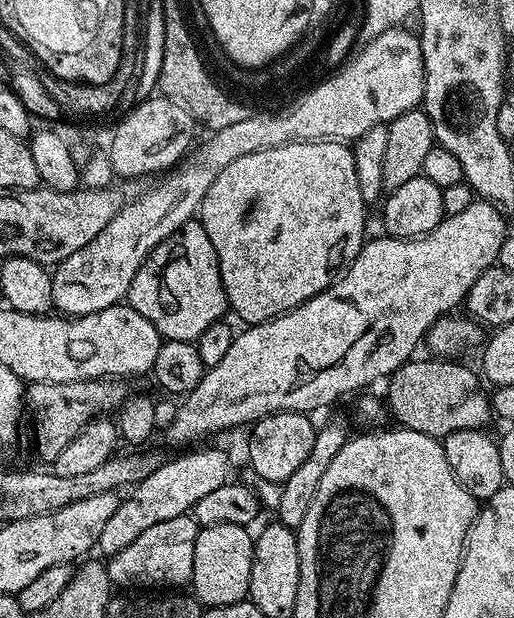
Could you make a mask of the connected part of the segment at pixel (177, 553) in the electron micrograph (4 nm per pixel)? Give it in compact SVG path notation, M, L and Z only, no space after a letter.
M188 514L174 516L174 520L162 520L154 528L146 528L142 536L122 552L111 555L106 565L113 587L120 586L184 586L192 581L194 572L194 540L200 527Z

